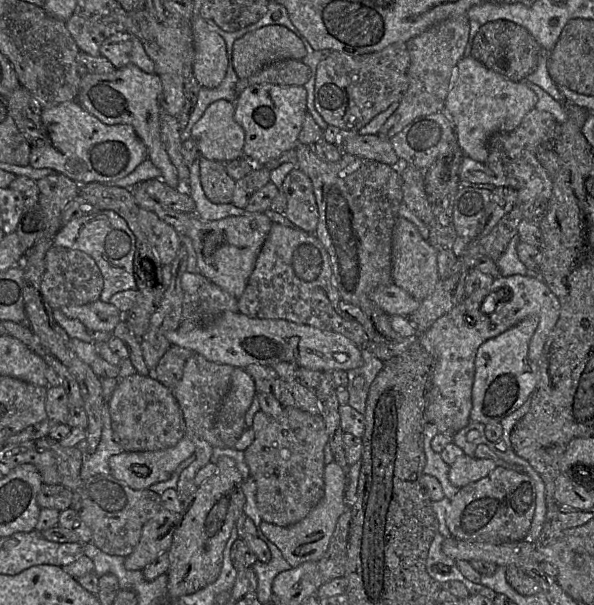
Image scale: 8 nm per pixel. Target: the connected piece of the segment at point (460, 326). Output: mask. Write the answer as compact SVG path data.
M536 274L498 276L489 287L464 296L451 311L439 318L426 331L419 332L415 342L434 358L425 410L426 423L435 424L438 430L444 433L456 433L466 427L471 422L475 358L479 347L525 318L536 316L538 325L530 340L529 359L537 363L559 314L559 300L540 276Z

